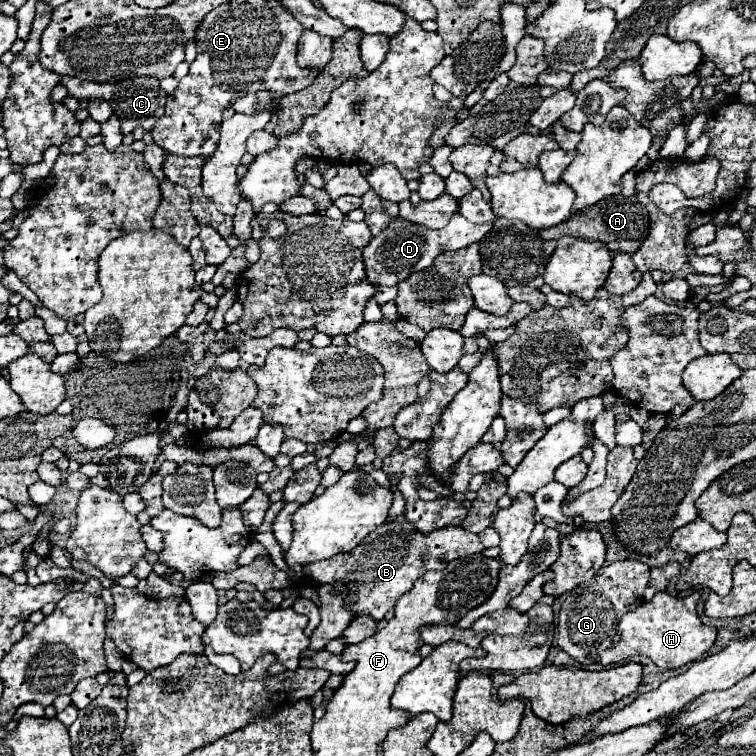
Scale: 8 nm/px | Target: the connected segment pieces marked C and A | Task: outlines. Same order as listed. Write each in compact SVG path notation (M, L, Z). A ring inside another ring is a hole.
M61 77L59 85L67 87L69 95L75 99L91 99L91 97L101 97L105 101L109 101L109 105L113 107L113 113L117 115L117 119L121 121L121 129L123 135L131 133L135 127L143 127L145 131L149 131L153 127L153 123L163 115L165 111L165 99L167 93L161 89L159 81L155 81L153 77L141 77L141 79L129 79L129 81L121 81L121 83L111 83L111 85L97 85L93 81L79 81L75 77Z
M627 173L623 177L623 191L617 197L607 197L591 207L587 207L585 211L573 213L567 221L563 221L557 227L549 227L539 231L543 239L559 239L563 235L575 235L581 239L595 239L605 243L607 249L611 249L613 253L633 253L635 249L639 249L643 237L647 237L647 229L649 229L649 217L647 217L647 209L637 201L637 195L633 191L633 173Z

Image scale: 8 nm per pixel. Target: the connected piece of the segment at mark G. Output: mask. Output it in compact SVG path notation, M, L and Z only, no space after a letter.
M635 559L615 561L601 569L593 581L569 591L559 609L557 645L581 665L599 661L599 653L613 645L619 619L643 603L643 593L649 581L649 567Z

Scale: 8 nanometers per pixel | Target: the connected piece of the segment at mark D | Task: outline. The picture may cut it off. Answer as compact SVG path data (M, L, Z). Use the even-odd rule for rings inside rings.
M455 213L449 223L443 229L423 229L421 225L393 219L385 231L381 231L377 237L371 239L371 243L363 249L363 263L367 281L375 287L379 285L397 285L399 281L407 279L411 273L421 271L433 263L433 259L439 253L451 251L451 249L463 249L473 243L479 243L489 231L493 229L493 223L475 225Z

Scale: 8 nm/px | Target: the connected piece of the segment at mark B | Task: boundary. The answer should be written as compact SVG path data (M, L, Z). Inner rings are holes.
M405 517L395 521L385 521L375 533L367 535L367 541L359 543L359 549L351 553L335 555L327 561L315 563L307 567L307 575L317 583L333 583L343 579L345 585L351 589L353 611L357 615L369 613L375 619L383 619L389 609L393 609L395 601L405 595L413 583L423 577L427 571L443 569L449 561L481 553L483 545L475 533L467 533L463 527L447 527L437 529L429 535L415 533L411 525L407 525Z

